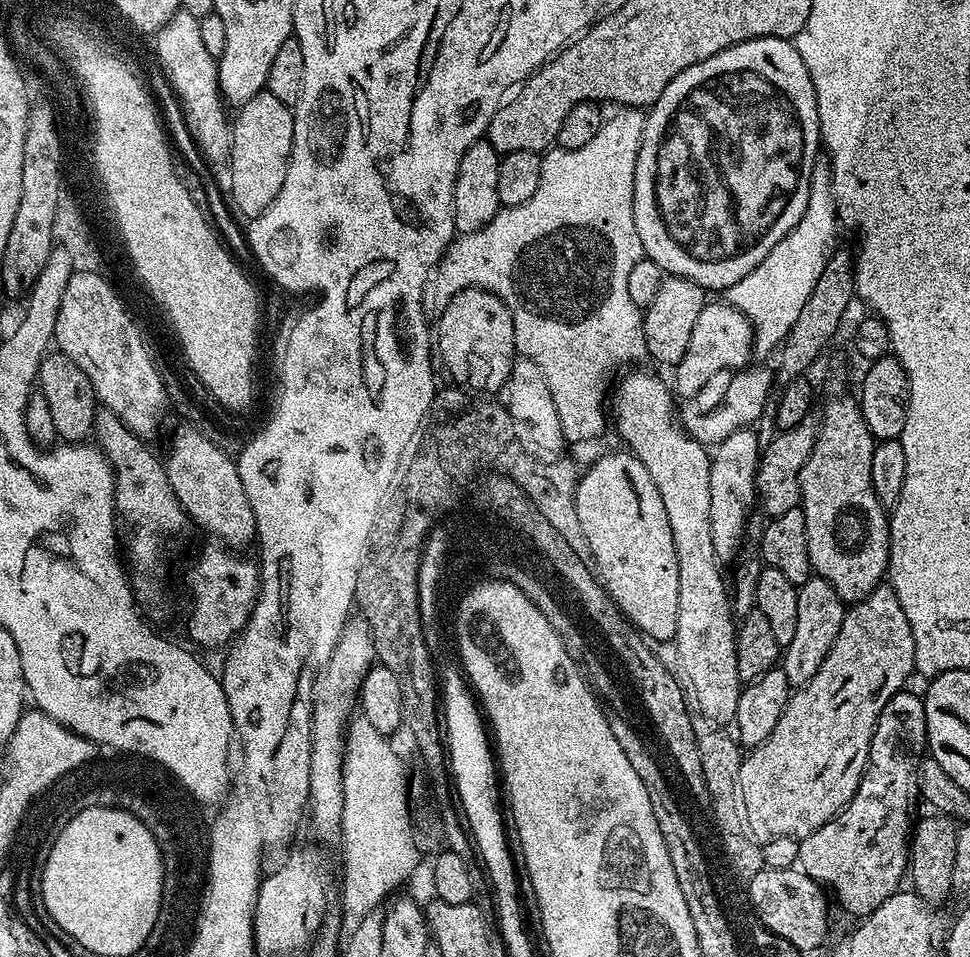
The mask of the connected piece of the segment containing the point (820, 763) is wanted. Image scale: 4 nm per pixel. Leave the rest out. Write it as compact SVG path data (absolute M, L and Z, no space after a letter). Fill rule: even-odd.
M884 582L866 598L851 605L842 618L842 630L826 654L826 662L818 666L818 674L810 682L799 685L788 697L782 718L770 738L747 753L741 762L738 781L739 803L742 816L760 835L795 836L803 838L814 834L823 824L828 824L852 801L864 777L870 754L870 742L876 733L876 723L890 698L905 687L908 675L916 667L914 634L906 614L894 594L892 585Z

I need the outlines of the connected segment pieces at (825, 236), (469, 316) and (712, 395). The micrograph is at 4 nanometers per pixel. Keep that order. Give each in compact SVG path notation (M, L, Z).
M820 158L812 167L810 198L800 221L784 235L778 246L774 246L774 250L770 250L770 254L766 254L766 258L762 258L762 262L756 264L754 270L746 274L746 278L734 282L734 286L726 290L727 303L752 323L752 343L757 357L771 357L790 334L794 322L798 322L802 306L806 306L822 270L826 270L826 262L830 262L838 247L836 224L838 213L832 189L832 165L827 159Z
M467 288L451 296L443 305L440 321L434 324L434 348L438 360L453 376L457 385L468 390L480 386L502 388L507 385L510 370L518 358L514 338L514 318L493 292Z
M745 366L733 372L719 372L698 390L698 394L687 397L679 405L678 419L685 432L689 432L698 443L715 446L730 438L734 430L752 428L765 415L768 395L774 385L774 372L771 367L752 368Z

